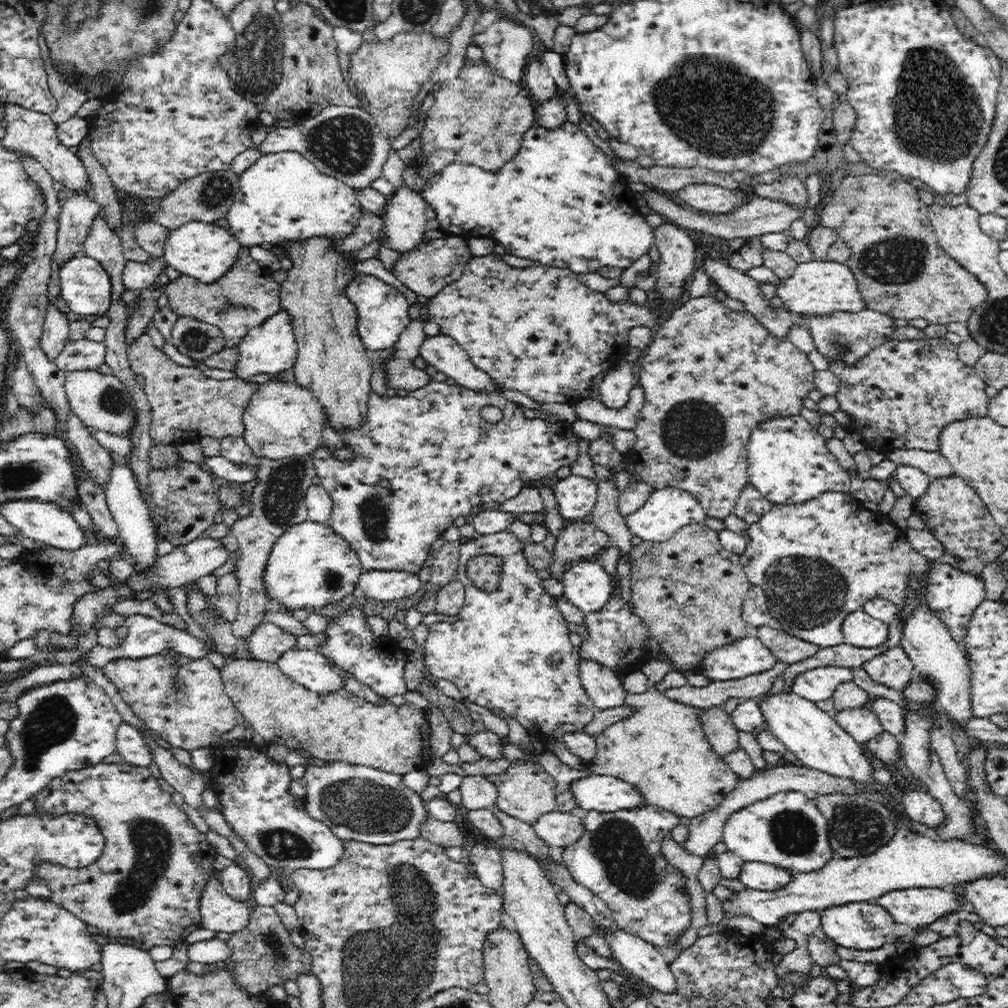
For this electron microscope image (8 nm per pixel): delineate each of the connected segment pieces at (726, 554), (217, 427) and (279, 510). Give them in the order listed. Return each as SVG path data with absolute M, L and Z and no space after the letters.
M704 522L689 524L677 530L672 538L661 543L642 541L627 553L630 562L631 602L634 610L644 621L649 634L660 645L664 653L662 660L651 659L642 667L642 673L653 684L662 682L670 672L698 671L696 665L716 646L730 644L749 636L750 626L743 622L742 604L750 583L744 572L740 555L726 550L719 541L718 531L710 529Z
M146 333L133 340L127 348L127 364L134 375L144 378L142 390L151 405L151 440L162 445L175 445L189 438L208 436L242 437L245 433L244 408L260 388L238 376L226 374L222 380L206 378L199 367L184 367L158 349Z
M311 454L290 456L280 460L254 458L252 463L258 465L258 474L256 474L257 484L249 497L250 513L245 517L242 515L230 530L239 542L237 550L239 557L235 563L235 572L240 581L241 593L236 620L230 622L230 627L241 645L245 643L251 632L257 629L257 626L265 622L267 598L261 581L267 557L270 556L271 548L285 530L307 520L305 494L308 487L313 485L312 478L317 475Z

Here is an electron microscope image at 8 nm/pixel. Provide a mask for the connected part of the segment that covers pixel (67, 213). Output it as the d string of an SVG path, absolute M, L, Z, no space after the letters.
M69 194L68 200L62 202L54 256L51 257L58 267L82 254L93 220L101 214L101 207L89 196Z

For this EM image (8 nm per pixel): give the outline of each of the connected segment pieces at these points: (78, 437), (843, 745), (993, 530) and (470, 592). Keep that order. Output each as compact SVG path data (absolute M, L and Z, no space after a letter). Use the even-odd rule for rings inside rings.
M74 413L68 415L67 440L70 440L80 456L79 462L87 470L99 488L104 489L112 474L113 461L110 451L103 448L98 440L94 439L91 427L86 427L82 419Z
M781 692L770 697L762 694L758 704L764 721L768 723L767 730L772 731L796 755L800 766L854 781L856 785L878 784L872 776L876 768L870 763L866 751L862 751L861 743L843 730L830 712L822 712L817 708L814 701L806 700L794 692Z
M952 476L946 478L933 478L930 481L928 490L916 499L916 506L913 510L914 516L920 516L930 528L931 532L944 546L946 554L952 554L956 558L954 568L964 569L981 577L981 572L992 562L997 562L996 558L1006 550L1004 542L1006 536L1002 535L998 525L994 523L992 515L988 512L982 499L977 492L960 477Z
M494 532L460 545L460 560L455 579L465 586L465 603L457 614L458 621L435 622L429 626L425 640L425 667L436 679L448 680L456 685L460 693L489 711L502 711L518 721L526 731L538 730L550 739L560 739L566 733L582 731L598 712L588 697L580 679L578 649L570 641L568 623L558 606L556 598L542 585L536 573L524 557L522 542L511 532ZM490 555L501 560L499 584L494 590L486 590L473 584L467 575L467 560L472 557Z

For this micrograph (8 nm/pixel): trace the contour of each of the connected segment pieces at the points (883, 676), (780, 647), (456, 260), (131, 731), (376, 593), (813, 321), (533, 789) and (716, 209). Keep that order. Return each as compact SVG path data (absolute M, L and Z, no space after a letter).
M901 646L868 660L862 668L872 680L896 691L904 690L915 676L912 660Z
M758 627L753 634L771 650L779 663L787 665L802 662L815 656L820 647L808 641L800 640L791 634L770 627Z
M450 235L447 238L424 242L418 248L401 254L394 262L391 272L406 288L430 300L444 285L456 281L461 276L466 260L471 257L467 238Z
M123 723L115 732L115 747L123 762L147 767L152 764L150 747L138 727Z
M390 569L389 571L363 571L357 586L362 588L366 597L390 602L390 600L412 596L424 584L417 573Z
M865 309L858 313L834 312L828 316L797 316L796 321L807 326L813 336L815 349L824 357L844 357L848 364L854 364L860 356L866 356L888 341L893 332L894 319L885 313Z
M513 764L500 774L485 775L498 790L498 799L494 806L503 814L520 819L524 823L533 824L547 812L558 811L557 792L559 786L553 776L540 770L534 764Z
M712 184L686 186L676 192L677 196L700 213L728 213L739 203L733 190Z

